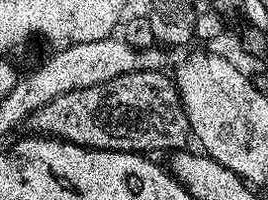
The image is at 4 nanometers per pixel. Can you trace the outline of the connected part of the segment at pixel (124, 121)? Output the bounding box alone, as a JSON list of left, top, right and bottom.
[26,71,190,153]

